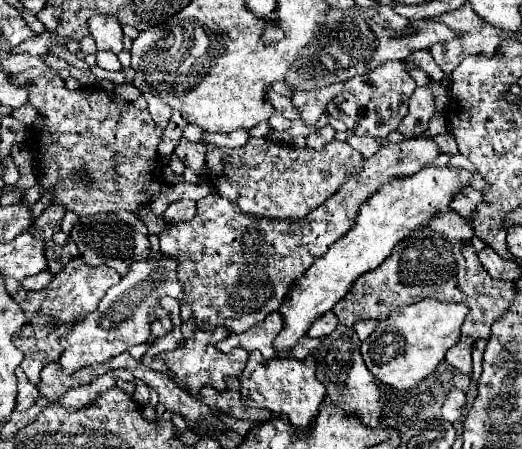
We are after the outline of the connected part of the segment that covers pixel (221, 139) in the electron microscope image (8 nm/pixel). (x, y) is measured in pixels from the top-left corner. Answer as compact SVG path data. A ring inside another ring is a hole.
M236 129L228 135L220 135L220 133L212 133L212 135L206 135L200 139L200 143L212 143L212 145L218 145L218 147L242 147L244 143L248 141L248 131L246 129Z

